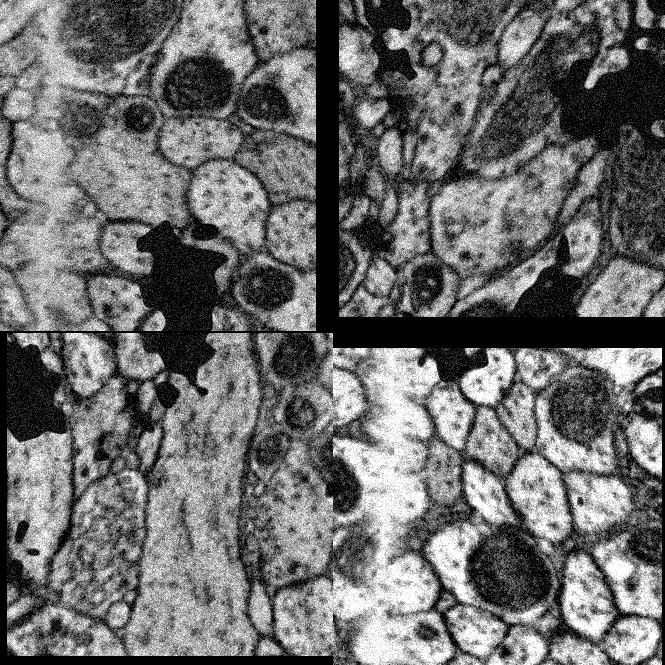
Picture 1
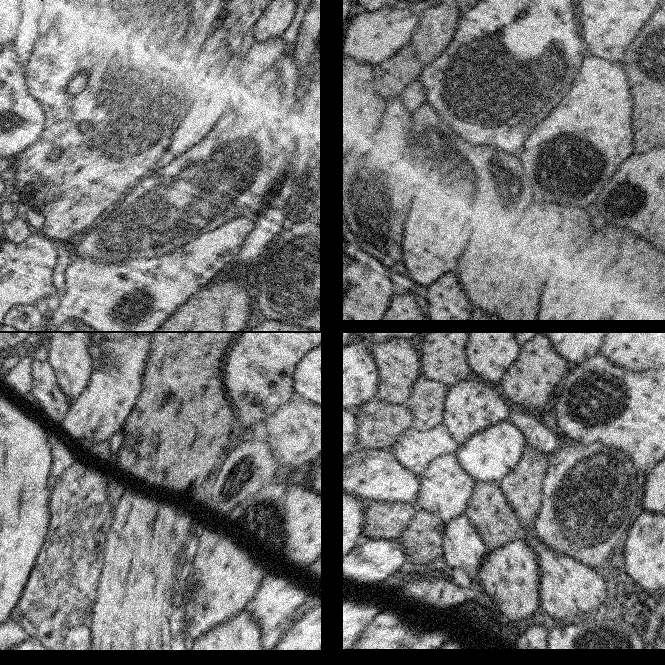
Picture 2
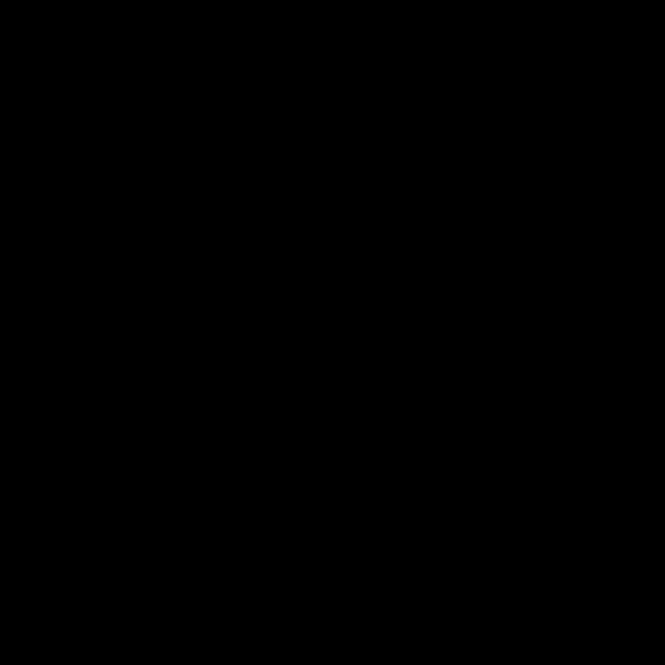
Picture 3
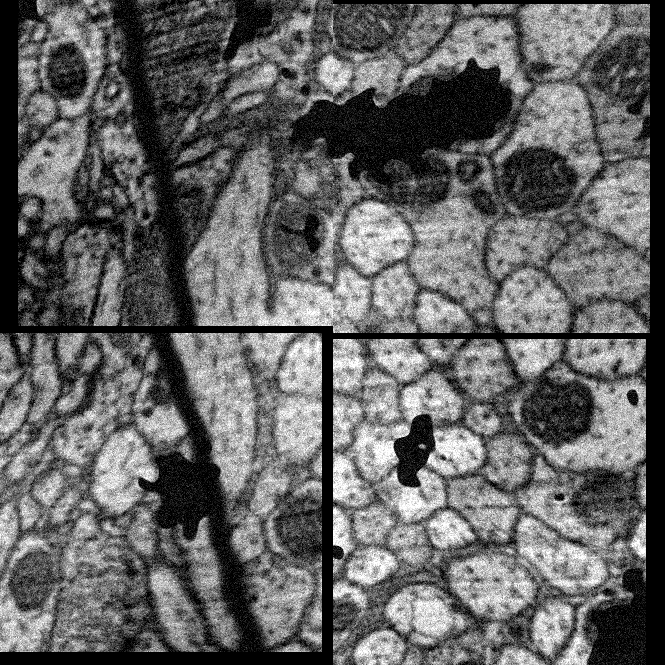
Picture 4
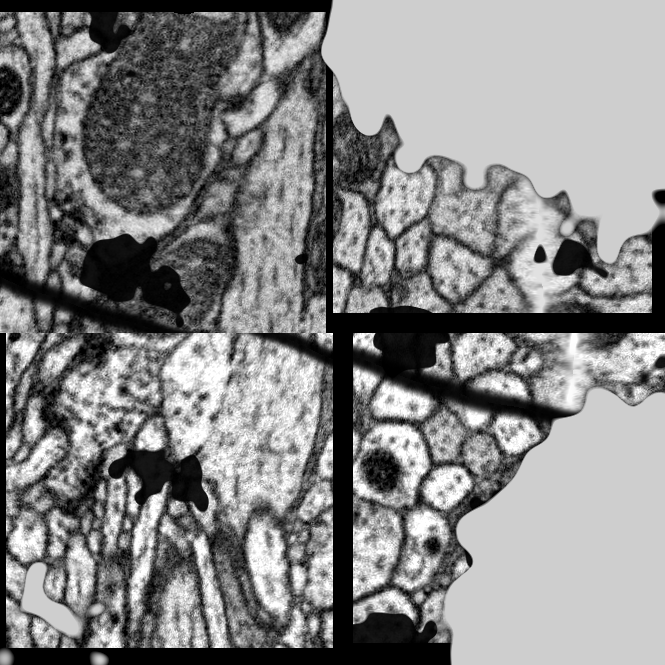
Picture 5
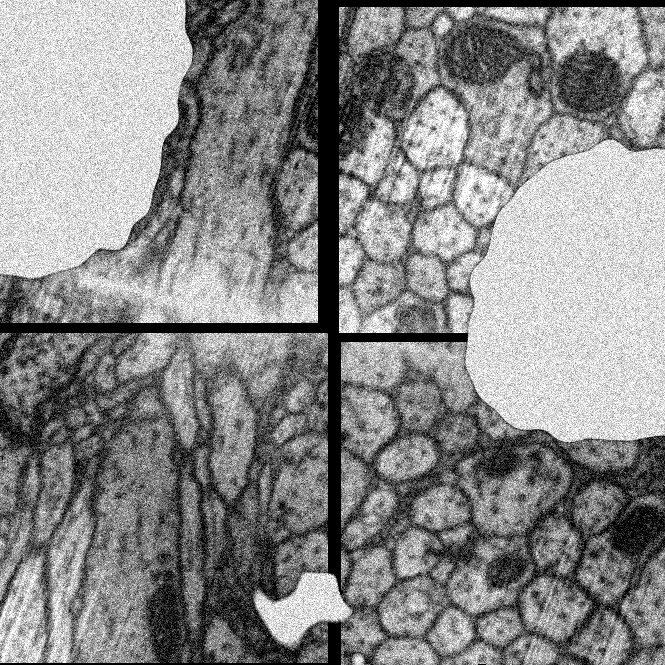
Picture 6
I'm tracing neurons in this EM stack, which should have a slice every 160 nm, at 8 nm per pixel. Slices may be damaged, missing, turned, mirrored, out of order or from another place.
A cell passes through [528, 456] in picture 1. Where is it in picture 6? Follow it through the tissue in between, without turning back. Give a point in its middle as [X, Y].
[508, 489]

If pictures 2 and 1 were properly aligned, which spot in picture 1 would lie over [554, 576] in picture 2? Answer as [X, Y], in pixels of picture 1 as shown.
[564, 484]

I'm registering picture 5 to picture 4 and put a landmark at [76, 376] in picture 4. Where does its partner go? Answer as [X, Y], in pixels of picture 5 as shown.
[95, 341]

